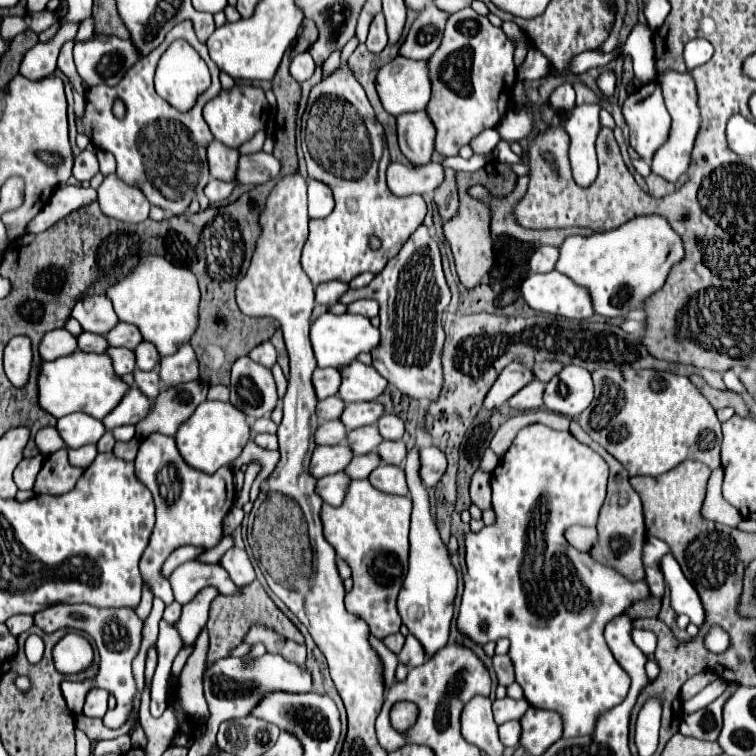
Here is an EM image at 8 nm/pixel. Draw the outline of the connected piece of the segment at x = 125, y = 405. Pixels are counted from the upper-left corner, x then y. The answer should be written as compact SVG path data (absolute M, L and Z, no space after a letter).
M132 385L128 397L124 397L124 401L120 401L120 405L112 413L108 413L108 417L104 417L104 425L108 431L120 425L136 425L138 421L150 415L148 411L152 407L154 403L148 397L144 397L144 393L140 393L136 385Z

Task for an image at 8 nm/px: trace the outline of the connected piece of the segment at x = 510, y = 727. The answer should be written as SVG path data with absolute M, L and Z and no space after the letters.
M508 721L508 723L500 725L500 741L506 747L518 747L520 745L520 735L522 735L520 721Z

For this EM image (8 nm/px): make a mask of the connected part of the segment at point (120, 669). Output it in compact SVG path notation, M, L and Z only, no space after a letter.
M80 603L80 605L68 605L68 609L70 609L68 615L72 615L70 619L38 621L38 627L42 631L46 631L46 633L54 633L60 627L70 627L70 629L78 629L78 631L88 633L94 639L96 649L100 653L100 671L96 675L96 679L92 679L92 681L80 681L80 683L62 681L62 691L64 691L64 685L88 685L92 689L94 687L106 689L110 695L114 695L117 705L114 709L108 710L104 715L104 725L111 729L118 729L120 725L126 723L127 719L130 719L132 701L137 691L134 673L132 673L132 661L134 661L134 657L140 651L142 625L144 623L136 615L136 611L130 609L130 607L124 607L124 609L114 609L114 607L110 607L110 609L98 609L98 607L90 607L90 605Z

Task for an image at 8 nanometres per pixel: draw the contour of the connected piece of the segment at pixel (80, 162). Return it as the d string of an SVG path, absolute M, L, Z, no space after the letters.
M82 151L74 159L72 175L82 183L82 181L90 181L96 173L98 173L98 159L96 159L96 155L90 153L90 151Z

